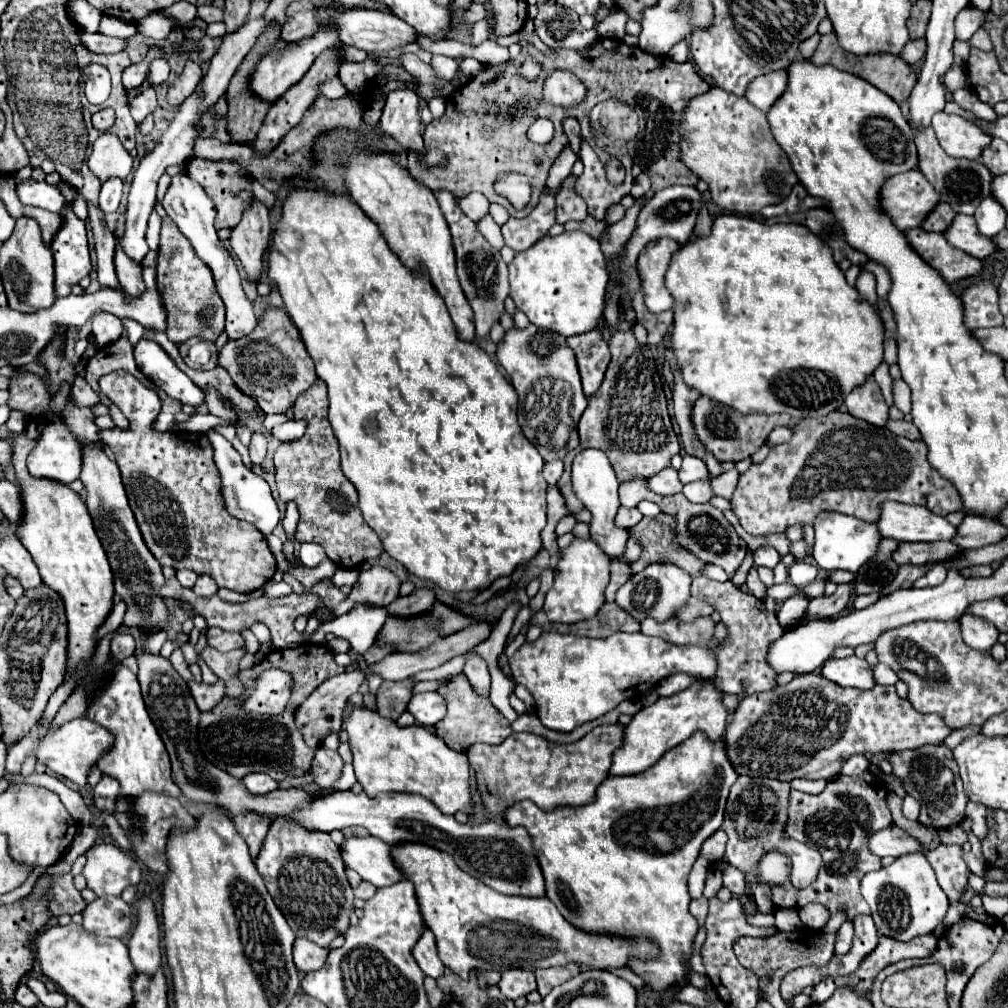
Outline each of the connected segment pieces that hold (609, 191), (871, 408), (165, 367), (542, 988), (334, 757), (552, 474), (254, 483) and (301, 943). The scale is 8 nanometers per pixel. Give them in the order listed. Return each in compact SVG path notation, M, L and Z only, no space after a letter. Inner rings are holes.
M583 142L583 146L581 146L581 162L585 164L585 170L577 178L573 190L575 190L575 194L579 194L585 200L589 214L597 220L603 220L605 212L613 204L617 204L617 188L619 186L611 186L607 182L605 168L587 142Z
M867 378L867 384L859 390L853 390L849 398L845 400L847 412L855 418L861 418L873 426L887 426L889 420L889 406L885 406L885 400L881 398L881 390L877 390L877 384L873 378Z
M141 336L133 352L139 370L171 398L195 408L199 408L205 402L205 396L199 390L199 386L195 386L193 380L175 366L175 362L157 342L151 342L149 338Z
M569 964L569 966L561 966L561 968L545 968L545 970L537 970L537 992L545 998L555 986L567 982L573 974L579 972L577 964Z
M321 746L321 750L317 750L317 754L315 754L313 770L309 774L305 774L305 778L287 778L279 786L281 788L291 788L291 786L297 786L297 784L315 782L315 784L327 788L341 776L341 766L343 766L343 760L341 760L339 752Z
M551 460L543 466L543 476L545 476L549 486L555 486L557 480L561 478L561 474L563 474L563 462L561 460Z
M209 430L207 432L209 436L209 442L215 450L213 458L215 458L215 464L219 468L219 478L221 478L221 494L223 494L223 502L225 502L225 508L227 512L237 518L237 520L245 520L249 524L253 524L261 534L269 536L273 532L273 528L279 524L281 520L281 514L279 514L279 508L277 508L277 502L275 498L271 496L271 488L269 484L259 476L255 474L251 468L247 468L239 456L239 452L231 446L231 442L227 442L221 434ZM237 494L239 496L239 504L237 504Z
M297 938L293 944L293 958L295 958L295 966L299 972L313 972L313 970L321 970L321 966L325 966L327 962L327 954L329 950L307 940L307 938Z

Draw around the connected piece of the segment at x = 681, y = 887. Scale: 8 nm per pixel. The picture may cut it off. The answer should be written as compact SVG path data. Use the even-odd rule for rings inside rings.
M695 734L693 738L689 738L689 742L669 750L667 754L663 754L659 758L659 762L655 762L649 770L641 772L641 774L633 774L633 776L609 776L599 788L597 788L597 800L593 804L587 804L587 806L557 806L553 808L551 812L543 812L539 810L531 800L521 800L521 802L515 802L513 806L509 806L505 810L505 822L509 826L523 826L531 840L533 840L533 852L535 852L535 858L541 866L541 872L543 872L543 878L545 878L545 896L557 906L557 910L561 912L561 916L565 920L569 920L573 926L581 928L581 930L587 930L587 932L599 932L599 934L619 934L619 936L647 936L647 938L653 938L657 944L659 944L659 960L653 960L653 962L637 962L633 960L631 962L631 970L635 974L639 974L645 984L649 984L651 988L655 990L665 990L677 982L683 982L687 978L687 970L689 970L689 958L691 958L691 950L693 950L693 940L695 940L695 934L697 934L697 920L691 916L689 912L689 892L687 892L687 876L693 868L693 862L697 860L699 856L699 850L701 850L701 844L721 828L723 824L723 810L725 810L725 802L727 802L727 794L729 794L729 788L733 786L733 782L737 780L737 772L733 770L733 766L729 766L729 758L725 758L725 742L723 740L717 740L717 742L705 742L705 738L701 738L701 734Z

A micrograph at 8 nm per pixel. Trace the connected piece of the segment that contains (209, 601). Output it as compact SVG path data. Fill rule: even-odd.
M175 576L165 580L165 584L161 588L161 598L189 602L193 606L193 616L203 616L207 626L217 626L217 628L227 630L227 632L241 632L241 630L251 628L255 622L263 622L269 628L269 632L273 636L273 644L277 650L293 648L293 646L299 646L303 642L301 634L295 632L293 622L297 616L309 614L309 610L313 610L313 606L317 606L317 602L321 602L319 596L315 596L311 592L303 592L303 596L283 596L283 598L265 598L263 596L257 600L247 600L243 604L231 604L231 602L223 602L217 594L209 596L209 598L197 596L193 590L183 588Z

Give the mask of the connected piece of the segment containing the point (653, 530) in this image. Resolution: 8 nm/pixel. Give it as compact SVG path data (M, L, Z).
M659 514L657 518L643 518L637 526L629 528L631 536L637 536L643 552L637 562L631 564L633 574L643 572L653 562L673 562L691 576L699 574L705 562L695 558L691 552L681 548L675 540L677 520L669 514Z

